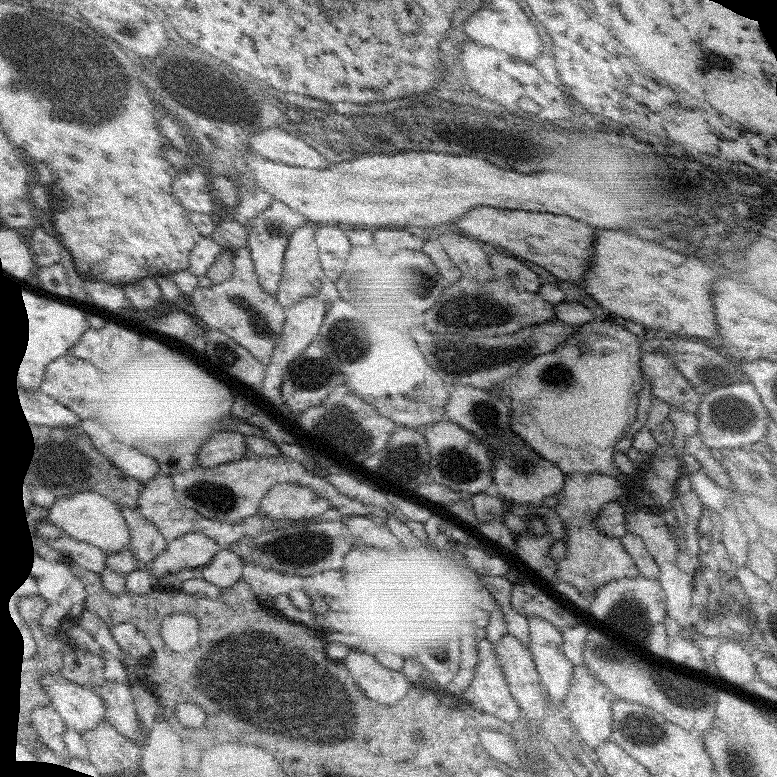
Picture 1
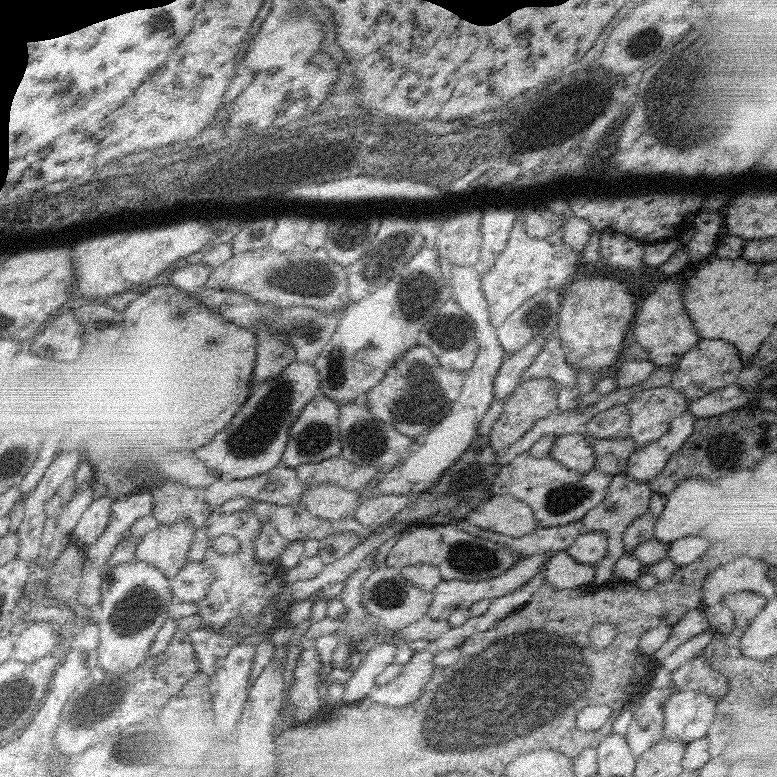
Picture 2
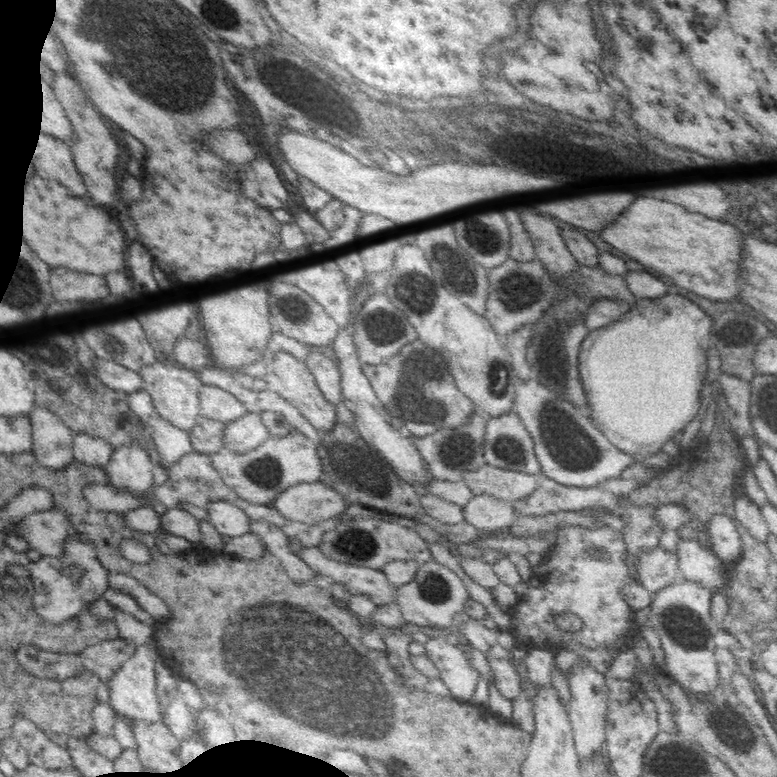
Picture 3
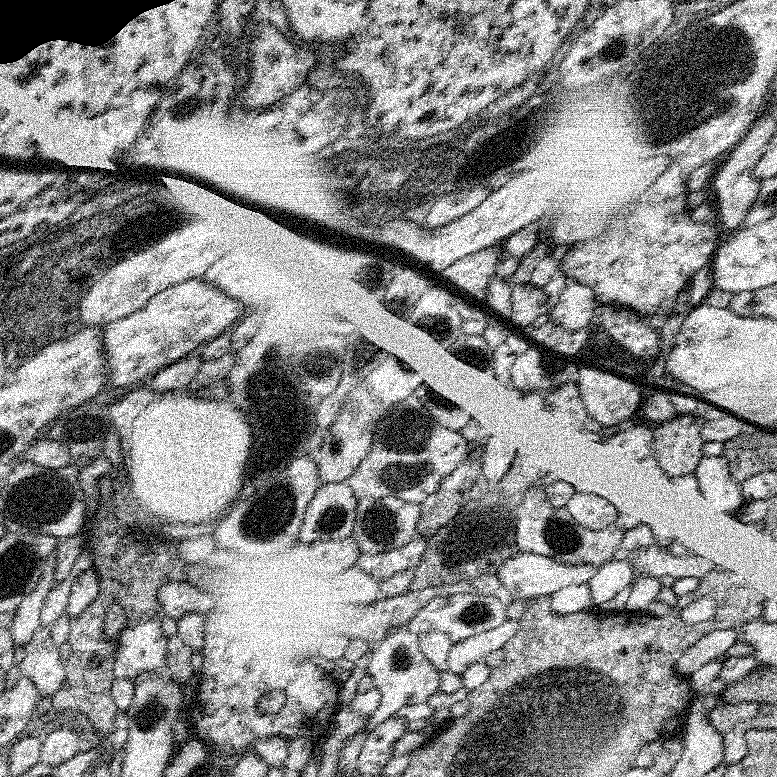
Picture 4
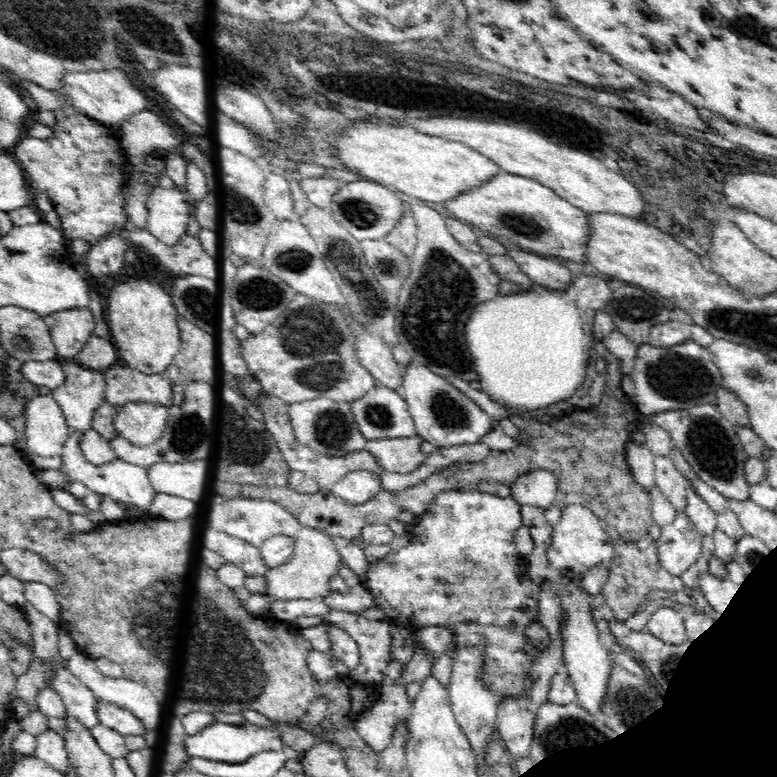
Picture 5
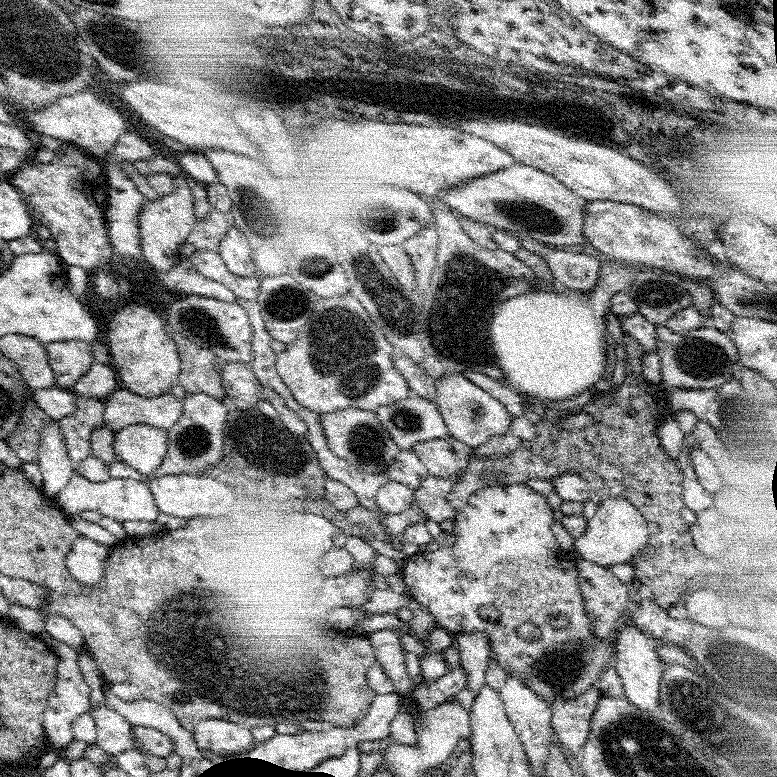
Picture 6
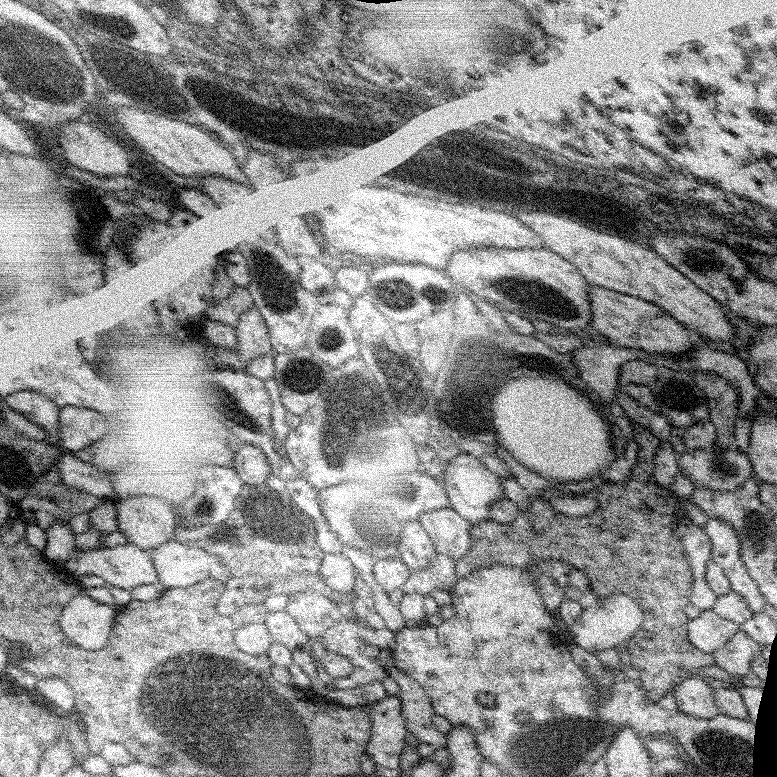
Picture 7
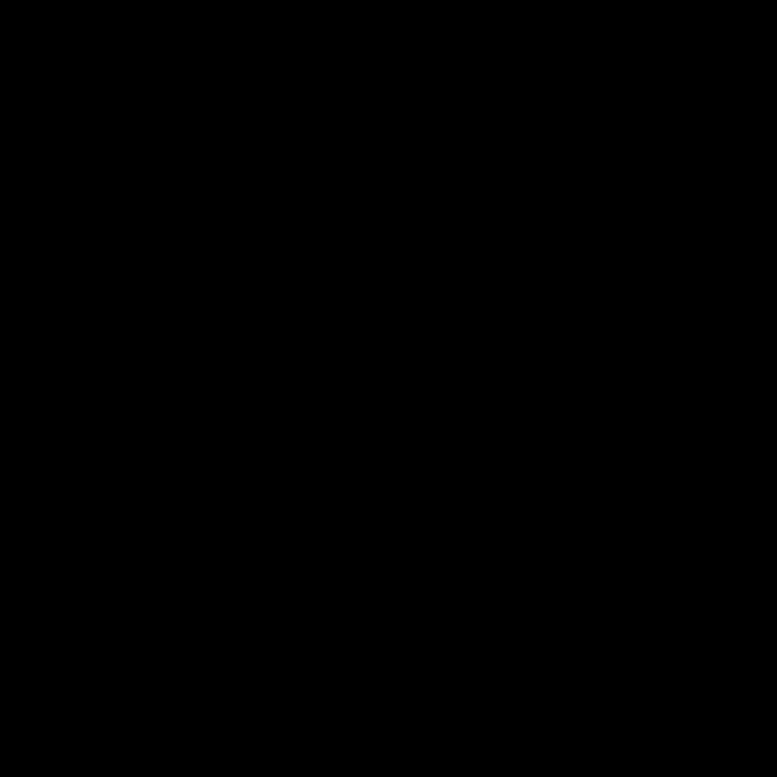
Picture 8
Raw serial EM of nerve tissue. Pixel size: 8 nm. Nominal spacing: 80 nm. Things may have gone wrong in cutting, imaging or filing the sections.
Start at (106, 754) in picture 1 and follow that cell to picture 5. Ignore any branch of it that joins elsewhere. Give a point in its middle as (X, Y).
(91, 761)

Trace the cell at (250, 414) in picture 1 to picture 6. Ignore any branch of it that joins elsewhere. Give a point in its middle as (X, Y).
(202, 368)

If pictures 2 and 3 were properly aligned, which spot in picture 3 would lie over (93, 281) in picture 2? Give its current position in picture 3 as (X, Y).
(738, 293)

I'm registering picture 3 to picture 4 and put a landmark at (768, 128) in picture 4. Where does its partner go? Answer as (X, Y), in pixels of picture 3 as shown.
(69, 98)

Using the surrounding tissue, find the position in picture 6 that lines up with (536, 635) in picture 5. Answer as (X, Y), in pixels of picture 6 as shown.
(581, 626)

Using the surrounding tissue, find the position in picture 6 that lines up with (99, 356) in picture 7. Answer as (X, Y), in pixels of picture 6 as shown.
(84, 296)

